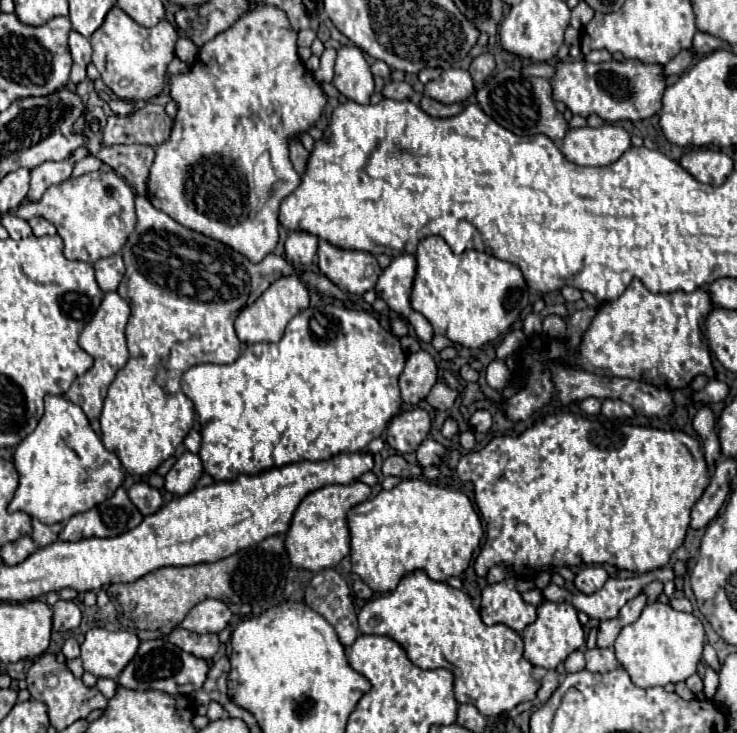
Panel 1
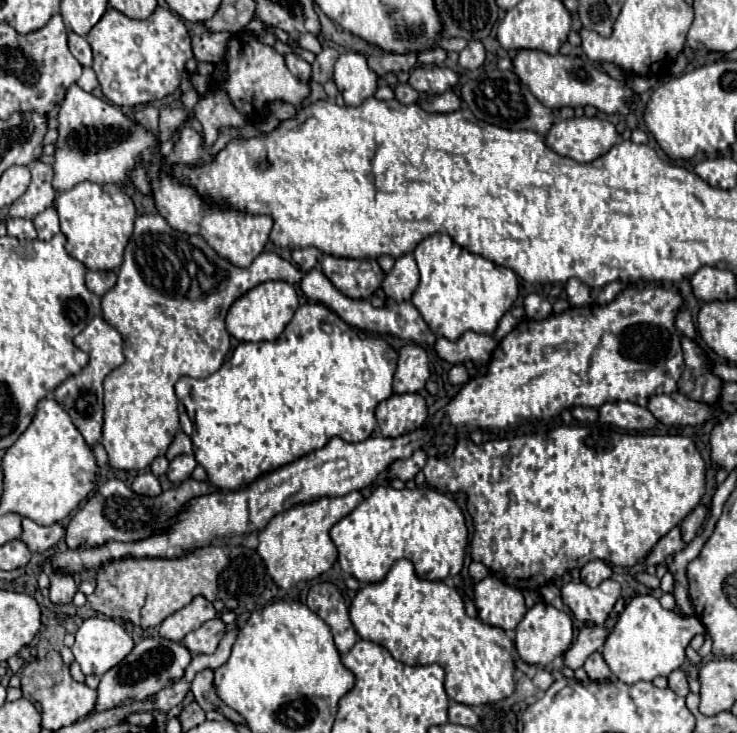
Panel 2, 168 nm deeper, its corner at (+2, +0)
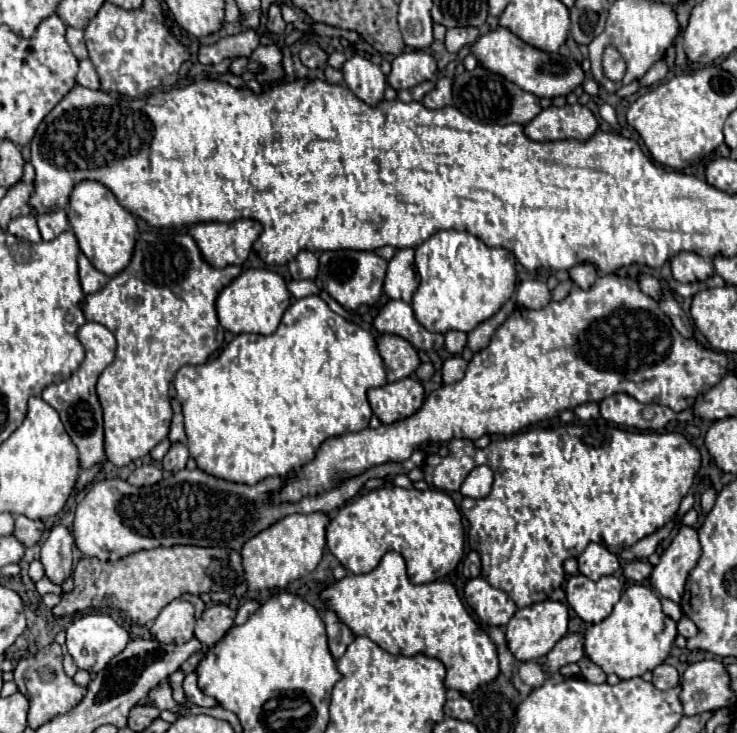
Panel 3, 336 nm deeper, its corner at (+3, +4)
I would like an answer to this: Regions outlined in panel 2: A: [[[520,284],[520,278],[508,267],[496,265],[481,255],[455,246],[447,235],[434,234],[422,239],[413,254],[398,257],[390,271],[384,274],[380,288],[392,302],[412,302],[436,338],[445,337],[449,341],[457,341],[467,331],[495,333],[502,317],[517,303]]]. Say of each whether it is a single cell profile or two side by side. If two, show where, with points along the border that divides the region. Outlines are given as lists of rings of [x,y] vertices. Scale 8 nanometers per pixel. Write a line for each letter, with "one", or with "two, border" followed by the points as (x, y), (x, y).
A: two, border (412, 254), (418, 270), (418, 282), (410, 300)

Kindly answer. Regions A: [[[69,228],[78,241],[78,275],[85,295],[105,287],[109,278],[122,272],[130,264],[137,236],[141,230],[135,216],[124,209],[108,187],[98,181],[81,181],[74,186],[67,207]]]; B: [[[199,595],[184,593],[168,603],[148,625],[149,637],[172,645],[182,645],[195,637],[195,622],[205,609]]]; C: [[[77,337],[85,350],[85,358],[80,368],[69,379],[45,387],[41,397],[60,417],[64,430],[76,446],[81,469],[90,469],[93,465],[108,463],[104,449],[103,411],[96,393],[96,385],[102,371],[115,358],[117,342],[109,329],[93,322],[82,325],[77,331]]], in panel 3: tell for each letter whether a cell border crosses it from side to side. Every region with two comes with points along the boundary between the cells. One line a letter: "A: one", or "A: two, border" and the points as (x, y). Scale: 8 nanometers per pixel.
A: two, border (81, 249), (81, 252), (89, 261), (108, 278)
B: one
C: one

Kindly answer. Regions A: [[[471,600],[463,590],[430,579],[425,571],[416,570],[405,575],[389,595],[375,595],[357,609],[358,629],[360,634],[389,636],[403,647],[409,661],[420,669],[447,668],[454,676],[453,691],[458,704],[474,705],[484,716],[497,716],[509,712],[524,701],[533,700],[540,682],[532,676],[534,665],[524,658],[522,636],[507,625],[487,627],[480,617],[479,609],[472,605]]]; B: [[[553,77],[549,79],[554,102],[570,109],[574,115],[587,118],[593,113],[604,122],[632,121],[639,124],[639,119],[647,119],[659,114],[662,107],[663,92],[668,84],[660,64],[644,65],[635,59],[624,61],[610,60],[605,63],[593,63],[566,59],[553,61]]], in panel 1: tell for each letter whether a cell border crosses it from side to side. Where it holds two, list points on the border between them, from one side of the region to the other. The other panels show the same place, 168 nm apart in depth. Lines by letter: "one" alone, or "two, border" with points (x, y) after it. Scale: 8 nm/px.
A: one
B: one

